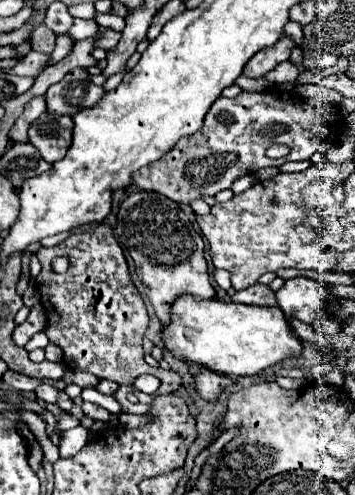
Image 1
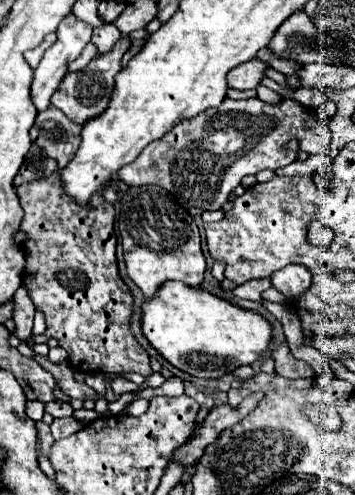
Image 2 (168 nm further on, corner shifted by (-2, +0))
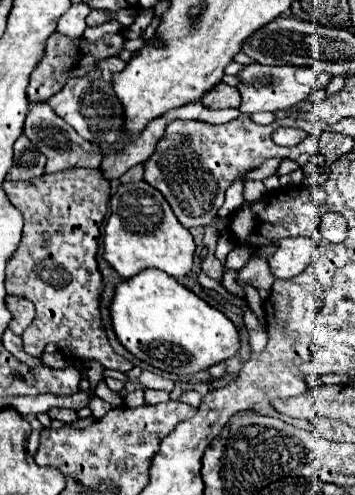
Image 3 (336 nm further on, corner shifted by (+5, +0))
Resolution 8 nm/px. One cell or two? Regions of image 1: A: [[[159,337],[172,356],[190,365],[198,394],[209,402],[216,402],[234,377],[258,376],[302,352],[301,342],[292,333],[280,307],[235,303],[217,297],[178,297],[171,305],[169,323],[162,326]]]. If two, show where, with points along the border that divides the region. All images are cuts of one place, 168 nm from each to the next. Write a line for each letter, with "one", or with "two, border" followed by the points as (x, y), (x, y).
A: two, border (191, 368), (194, 366), (204, 366), (232, 378)

